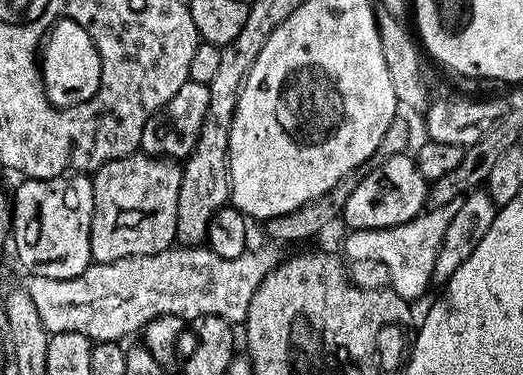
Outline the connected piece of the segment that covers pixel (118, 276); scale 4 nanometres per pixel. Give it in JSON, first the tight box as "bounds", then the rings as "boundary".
{"bounds":[26,246,278,342],"boundary":[[[173,246],[158,254],[122,258],[109,264],[89,264],[87,270],[74,278],[55,280],[41,276],[28,276],[26,291],[42,326],[50,334],[57,332],[77,332],[93,342],[101,340],[123,341],[123,336],[131,332],[139,333],[145,324],[154,318],[174,314],[186,322],[197,320],[200,316],[217,316],[233,326],[243,325],[250,310],[250,298],[254,290],[278,263],[278,256],[272,252],[243,252],[238,258],[218,258],[206,246]]]}

